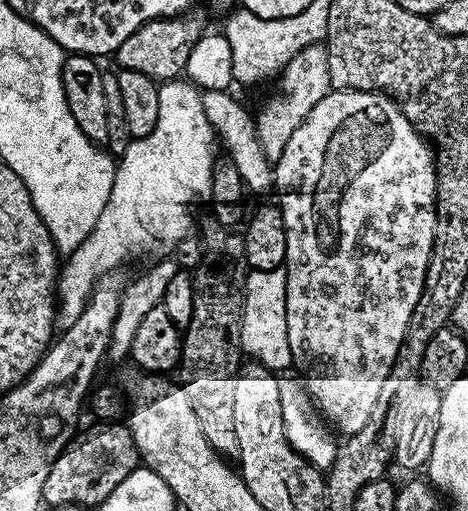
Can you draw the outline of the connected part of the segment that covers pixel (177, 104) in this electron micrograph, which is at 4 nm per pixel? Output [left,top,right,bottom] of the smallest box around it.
[55,78,214,331]

